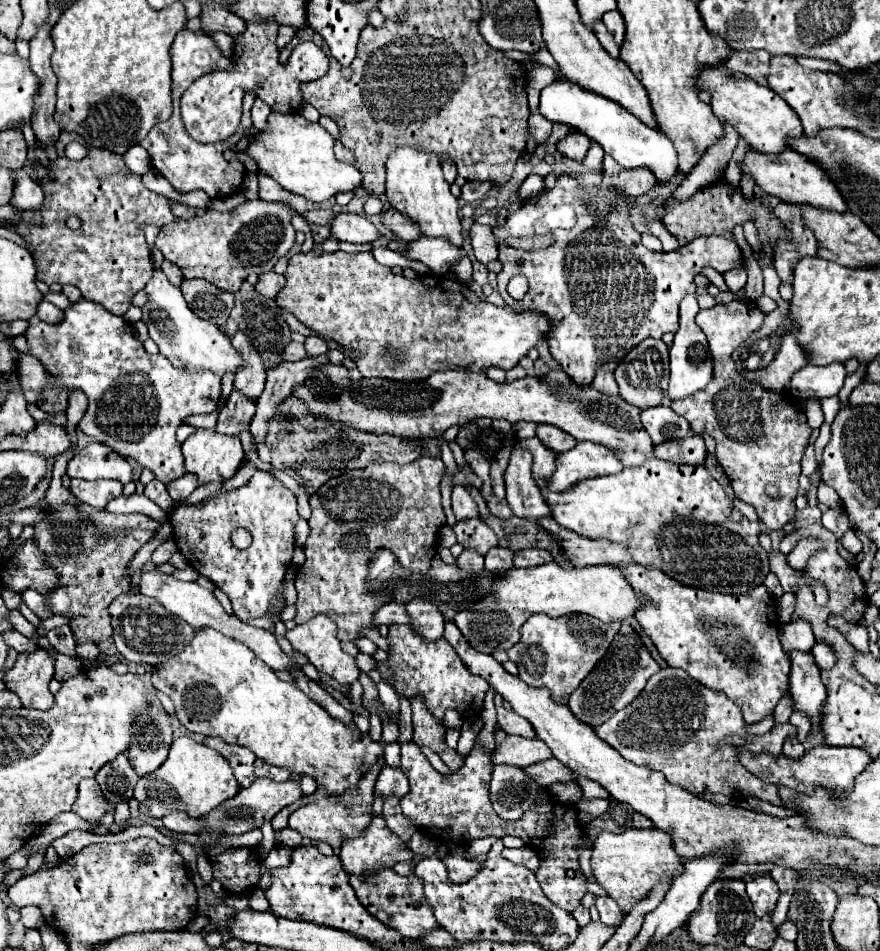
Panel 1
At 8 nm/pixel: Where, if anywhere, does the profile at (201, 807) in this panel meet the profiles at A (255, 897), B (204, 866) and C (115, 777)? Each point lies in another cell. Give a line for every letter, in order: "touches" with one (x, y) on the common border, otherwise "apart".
A: apart
B: apart
C: touches (135, 786)

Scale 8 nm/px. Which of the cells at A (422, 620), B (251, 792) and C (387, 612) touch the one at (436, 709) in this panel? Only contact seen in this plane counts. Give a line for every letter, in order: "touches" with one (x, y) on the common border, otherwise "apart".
A: touches (420, 635)
B: apart
C: touches (399, 623)

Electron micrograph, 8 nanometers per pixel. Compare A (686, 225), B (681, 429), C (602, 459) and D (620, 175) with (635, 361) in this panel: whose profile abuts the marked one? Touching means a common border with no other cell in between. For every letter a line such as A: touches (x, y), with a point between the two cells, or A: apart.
A: apart
B: touches (654, 406)
C: apart
D: touches (634, 347)

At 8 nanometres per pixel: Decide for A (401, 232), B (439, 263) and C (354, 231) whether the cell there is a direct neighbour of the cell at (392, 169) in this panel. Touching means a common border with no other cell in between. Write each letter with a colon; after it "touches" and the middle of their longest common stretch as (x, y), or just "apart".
A: touches (409, 219)
B: touches (444, 238)
C: apart

